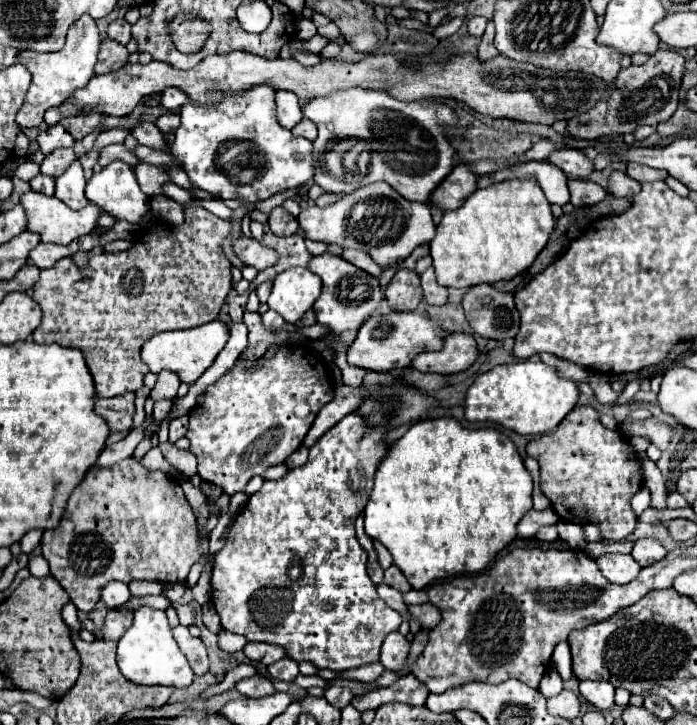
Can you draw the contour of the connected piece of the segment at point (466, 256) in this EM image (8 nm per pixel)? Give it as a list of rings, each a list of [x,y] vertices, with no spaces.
[[[510,178],[482,188],[458,210],[446,210],[430,242],[438,284],[470,288],[482,282],[510,280],[530,268],[554,228],[550,204],[534,178]]]

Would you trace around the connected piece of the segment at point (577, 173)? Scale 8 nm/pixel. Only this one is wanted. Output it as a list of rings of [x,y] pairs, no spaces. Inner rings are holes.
[[[556,150],[546,160],[558,166],[566,176],[586,178],[592,172],[592,160],[588,160],[588,156],[582,150]]]

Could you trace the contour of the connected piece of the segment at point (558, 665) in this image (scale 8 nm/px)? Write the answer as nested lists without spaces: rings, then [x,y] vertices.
[[[560,642],[560,644],[554,648],[552,664],[554,664],[556,672],[562,676],[562,680],[568,680],[568,678],[574,676],[574,674],[572,674],[572,656],[570,656],[568,642]]]

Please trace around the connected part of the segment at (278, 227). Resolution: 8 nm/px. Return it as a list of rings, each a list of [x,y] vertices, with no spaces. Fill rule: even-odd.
[[[278,206],[270,212],[268,226],[276,236],[290,236],[290,234],[296,234],[300,230],[298,220],[292,214],[288,214],[282,206]]]

